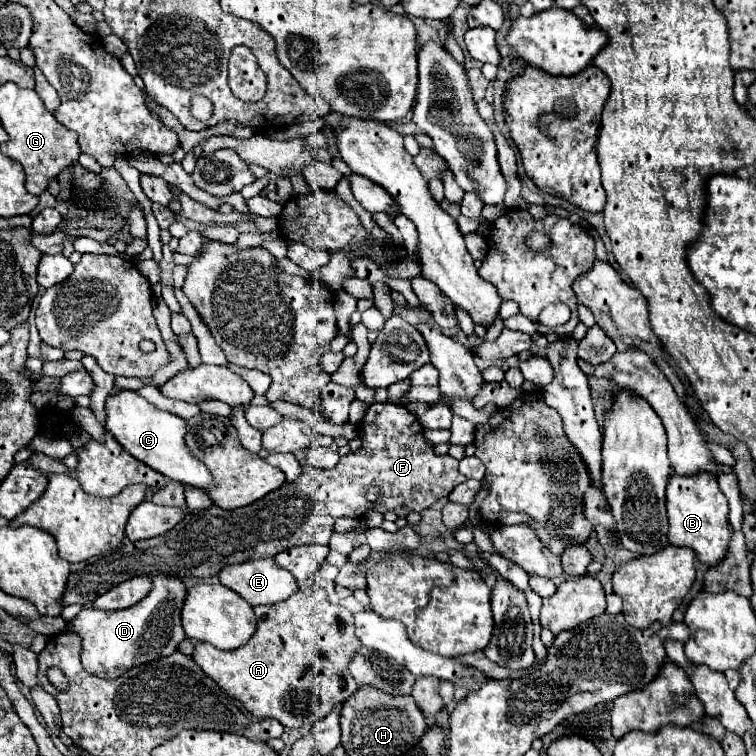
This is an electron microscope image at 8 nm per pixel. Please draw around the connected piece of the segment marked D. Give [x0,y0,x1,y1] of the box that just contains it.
[67,577,185,679]

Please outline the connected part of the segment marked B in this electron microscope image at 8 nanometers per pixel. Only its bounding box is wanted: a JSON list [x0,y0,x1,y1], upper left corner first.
[667,473,733,567]

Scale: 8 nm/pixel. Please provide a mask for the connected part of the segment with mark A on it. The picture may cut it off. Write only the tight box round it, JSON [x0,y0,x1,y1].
[193,587,361,729]

